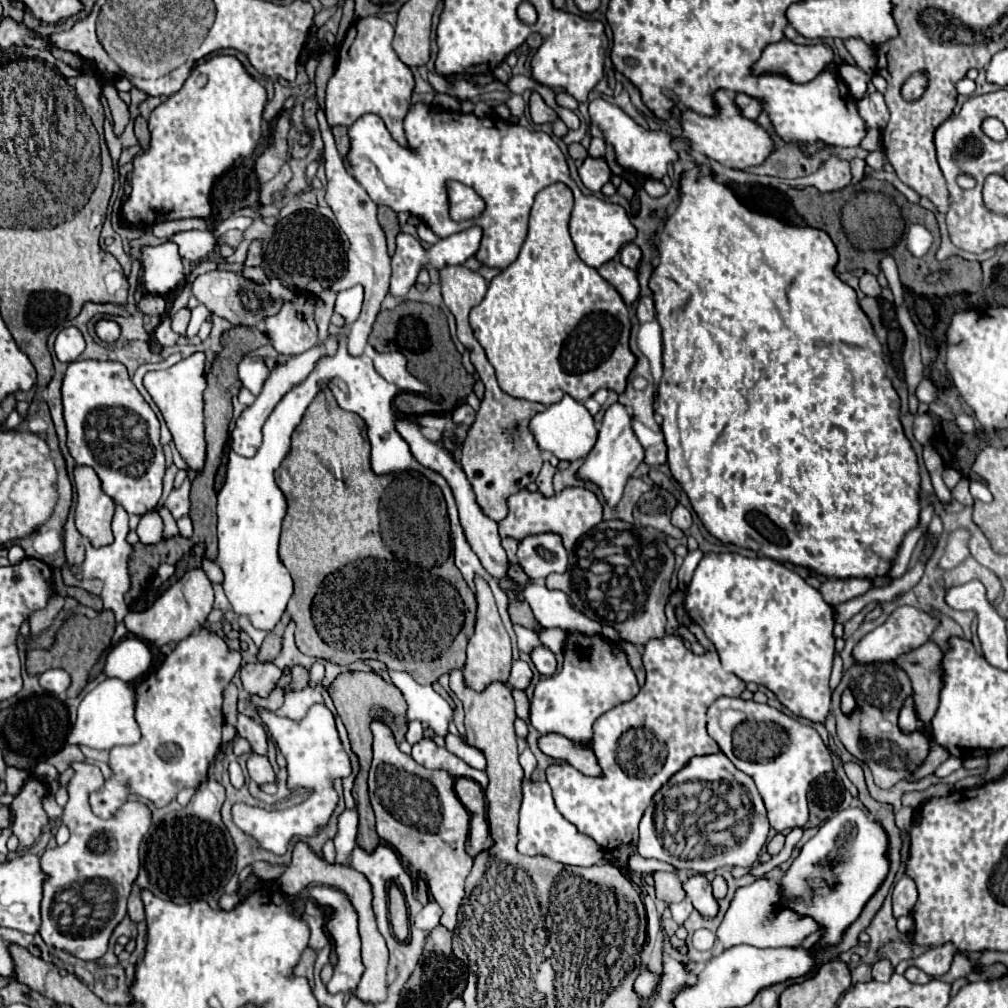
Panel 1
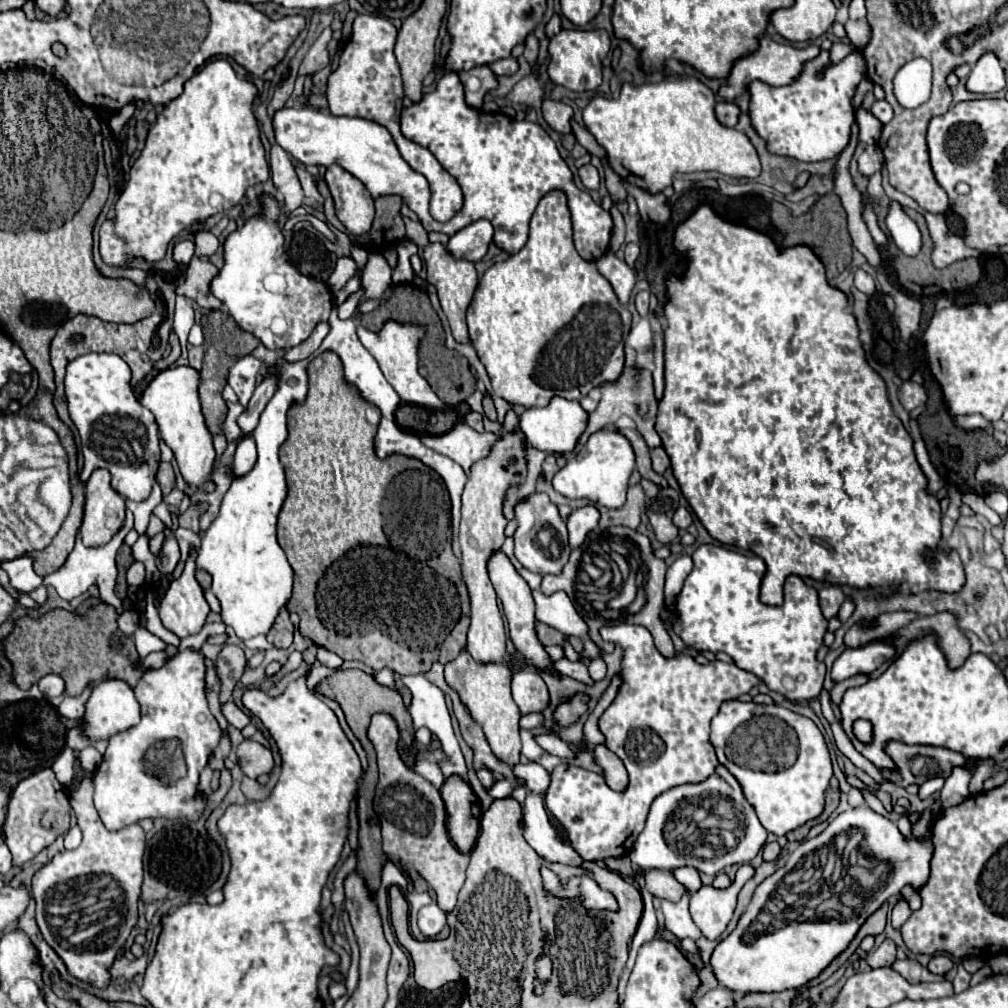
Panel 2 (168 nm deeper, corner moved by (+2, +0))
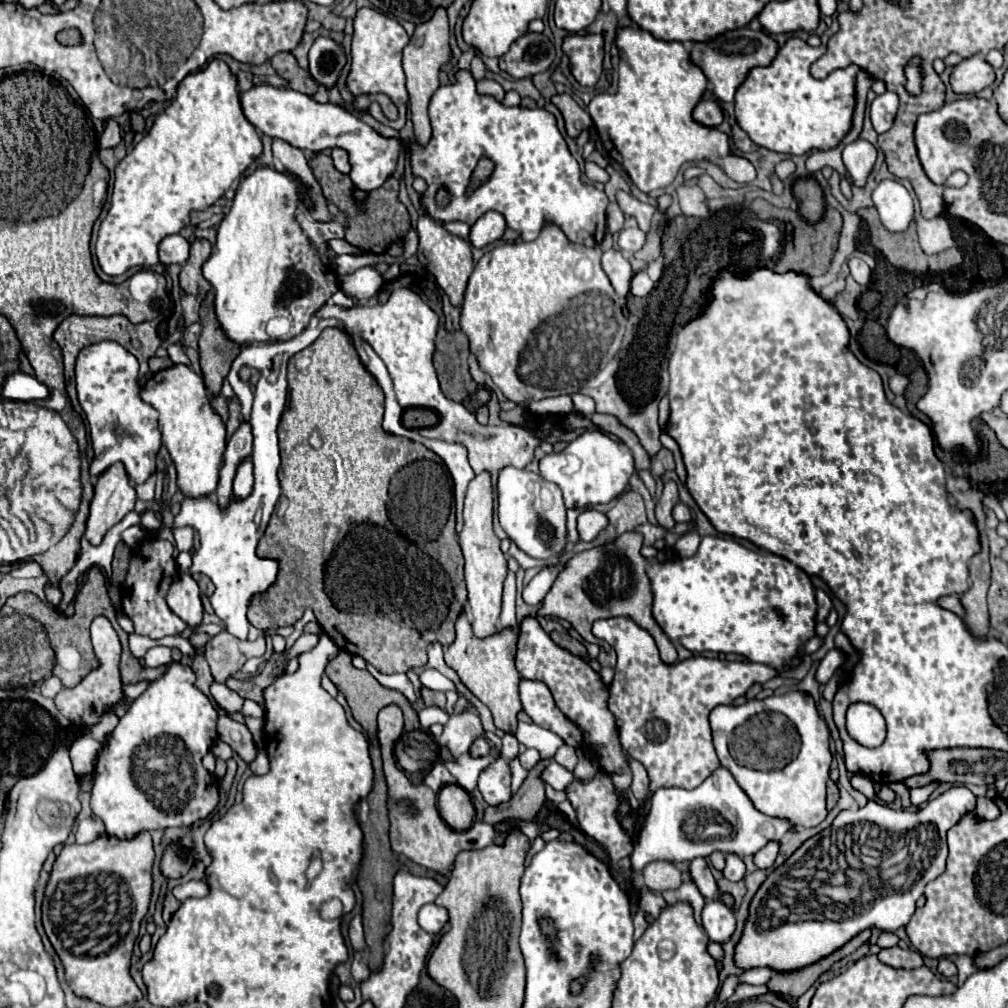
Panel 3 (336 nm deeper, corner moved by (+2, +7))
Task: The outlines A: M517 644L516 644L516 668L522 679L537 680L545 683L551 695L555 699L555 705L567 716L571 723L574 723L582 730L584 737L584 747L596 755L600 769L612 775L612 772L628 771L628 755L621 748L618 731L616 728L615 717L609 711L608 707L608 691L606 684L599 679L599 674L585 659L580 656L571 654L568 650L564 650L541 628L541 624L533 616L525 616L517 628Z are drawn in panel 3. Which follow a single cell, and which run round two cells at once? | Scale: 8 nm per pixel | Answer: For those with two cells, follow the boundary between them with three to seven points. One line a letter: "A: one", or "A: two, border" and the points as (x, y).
A: one

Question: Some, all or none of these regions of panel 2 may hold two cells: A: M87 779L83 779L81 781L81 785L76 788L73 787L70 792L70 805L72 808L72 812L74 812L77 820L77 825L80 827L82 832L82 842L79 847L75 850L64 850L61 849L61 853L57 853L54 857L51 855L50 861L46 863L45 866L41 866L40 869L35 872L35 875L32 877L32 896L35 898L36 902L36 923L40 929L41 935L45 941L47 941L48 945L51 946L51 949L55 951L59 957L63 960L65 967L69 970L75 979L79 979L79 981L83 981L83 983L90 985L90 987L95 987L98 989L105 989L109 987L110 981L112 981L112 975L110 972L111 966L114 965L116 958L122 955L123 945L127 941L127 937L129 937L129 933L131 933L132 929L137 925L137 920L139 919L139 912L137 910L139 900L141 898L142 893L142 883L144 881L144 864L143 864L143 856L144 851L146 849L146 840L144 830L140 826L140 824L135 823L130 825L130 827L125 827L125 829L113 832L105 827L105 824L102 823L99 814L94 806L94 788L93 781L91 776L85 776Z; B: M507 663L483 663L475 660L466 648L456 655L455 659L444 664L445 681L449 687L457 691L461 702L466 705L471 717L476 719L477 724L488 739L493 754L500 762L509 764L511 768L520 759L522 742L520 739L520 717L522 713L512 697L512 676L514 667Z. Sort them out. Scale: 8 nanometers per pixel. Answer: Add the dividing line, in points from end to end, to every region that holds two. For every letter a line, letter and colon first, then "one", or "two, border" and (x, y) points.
A: one
B: one

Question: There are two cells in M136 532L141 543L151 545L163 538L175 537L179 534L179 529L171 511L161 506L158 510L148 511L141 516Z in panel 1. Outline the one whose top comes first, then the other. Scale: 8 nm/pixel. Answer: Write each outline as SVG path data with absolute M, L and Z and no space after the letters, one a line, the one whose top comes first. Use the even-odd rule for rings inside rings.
M161 506L157 510L157 513L159 513L161 519L163 519L163 524L164 524L163 537L164 537L164 539L169 539L169 538L175 537L177 534L179 534L177 522L173 518L171 511L169 511L169 509L167 509L167 507Z
M157 510L148 511L141 516L139 525L137 527L137 535L139 535L140 542L144 545L156 544L160 542L163 537L164 524Z

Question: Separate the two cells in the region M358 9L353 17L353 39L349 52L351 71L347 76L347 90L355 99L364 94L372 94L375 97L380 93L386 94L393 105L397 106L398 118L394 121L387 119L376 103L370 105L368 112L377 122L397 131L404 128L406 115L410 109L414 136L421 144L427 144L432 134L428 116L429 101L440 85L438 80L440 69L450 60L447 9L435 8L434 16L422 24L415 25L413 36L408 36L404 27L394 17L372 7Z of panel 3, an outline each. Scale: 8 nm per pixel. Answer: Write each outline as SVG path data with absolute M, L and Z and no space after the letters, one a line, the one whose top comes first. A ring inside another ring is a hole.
M372 7L358 9L357 14L354 13L353 17L353 39L349 52L351 71L347 76L347 90L355 96L355 99L364 94L372 94L375 97L379 96L380 93L386 94L393 105L397 106L398 118L394 121L387 119L382 113L381 107L376 103L370 105L368 112L377 122L401 131L405 126L409 109L406 76L402 68L402 50L409 43L410 36L394 17L381 13Z
M445 7L435 8L434 16L422 24L415 25L413 36L410 36L409 43L402 50L402 68L406 76L408 107L413 120L414 136L423 145L427 144L432 134L428 116L429 101L440 85L438 80L440 69L450 60L450 28L447 15Z

